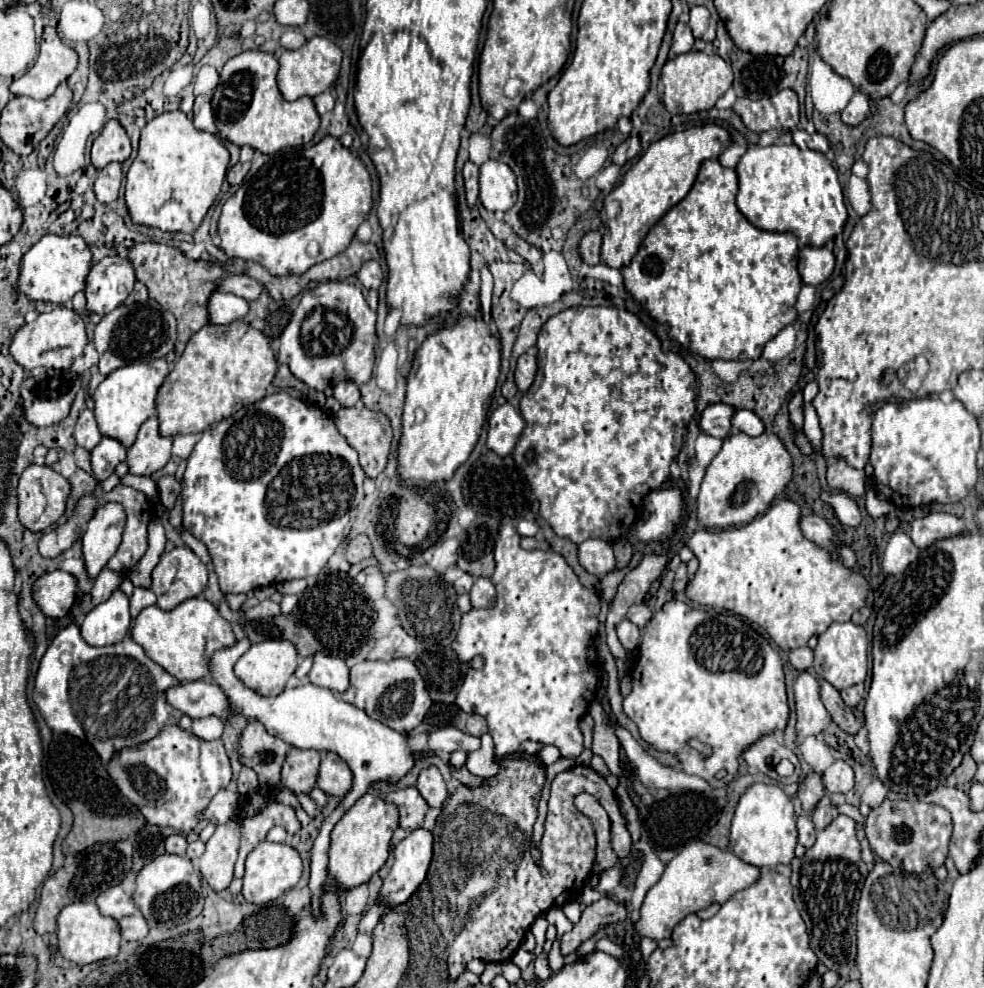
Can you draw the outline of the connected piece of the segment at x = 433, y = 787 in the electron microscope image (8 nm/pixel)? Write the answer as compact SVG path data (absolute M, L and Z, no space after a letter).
M429 767L423 769L419 779L417 779L417 789L421 793L421 797L431 805L431 807L441 807L447 799L447 789L445 789L445 781L439 773L437 767Z

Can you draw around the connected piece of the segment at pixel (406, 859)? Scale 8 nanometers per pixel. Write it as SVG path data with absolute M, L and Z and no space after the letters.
M427 829L411 831L395 849L395 863L383 879L379 899L387 909L403 905L425 881L433 855L433 837Z

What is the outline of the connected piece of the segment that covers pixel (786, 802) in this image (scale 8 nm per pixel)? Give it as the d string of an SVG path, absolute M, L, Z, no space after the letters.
M755 783L745 795L739 799L735 809L735 817L731 823L731 851L749 865L755 867L777 867L791 865L795 857L797 845L797 829L795 829L795 813L791 799L783 793L781 787Z

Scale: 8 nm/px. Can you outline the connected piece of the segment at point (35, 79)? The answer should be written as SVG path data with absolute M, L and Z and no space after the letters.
M53 27L43 29L41 51L35 65L17 81L11 83L11 93L33 99L47 99L59 83L67 81L77 69L77 51L65 45Z

